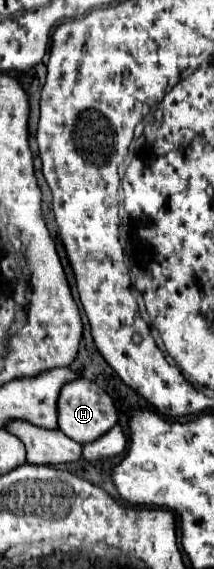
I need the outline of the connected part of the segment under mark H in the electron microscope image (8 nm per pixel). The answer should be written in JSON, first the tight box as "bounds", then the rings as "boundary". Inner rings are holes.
{"bounds":[57,379,117,443],"boundary":[[[75,379],[61,387],[57,403],[57,425],[69,439],[77,443],[91,441],[107,433],[107,429],[111,429],[115,423],[117,423],[117,411],[113,399],[105,391],[101,391],[95,383],[87,379]]]}

